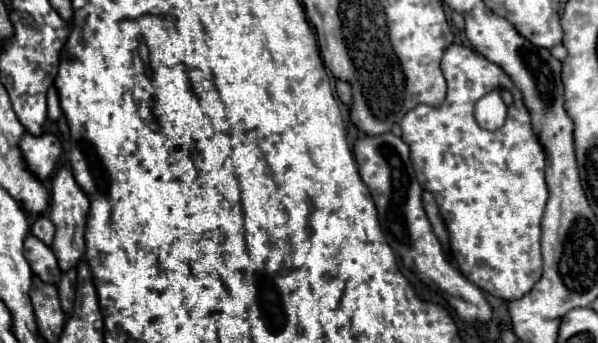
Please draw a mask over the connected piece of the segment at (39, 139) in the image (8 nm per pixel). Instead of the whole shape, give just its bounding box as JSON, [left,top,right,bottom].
[18,134,62,182]

